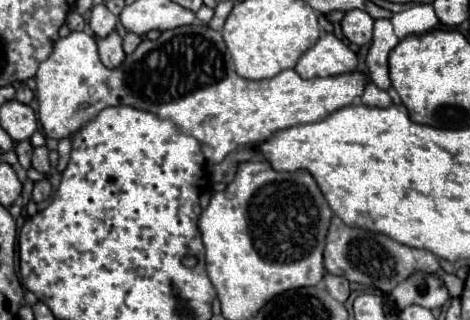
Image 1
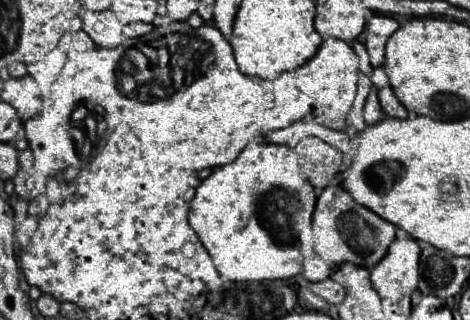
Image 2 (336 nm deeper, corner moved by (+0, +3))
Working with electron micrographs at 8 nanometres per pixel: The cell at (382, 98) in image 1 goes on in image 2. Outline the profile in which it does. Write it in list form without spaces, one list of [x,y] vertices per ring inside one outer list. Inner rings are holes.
[[[385,86],[381,90],[377,90],[377,100],[379,100],[379,106],[381,110],[387,114],[387,116],[407,116],[407,108],[397,100],[395,92],[391,86]]]

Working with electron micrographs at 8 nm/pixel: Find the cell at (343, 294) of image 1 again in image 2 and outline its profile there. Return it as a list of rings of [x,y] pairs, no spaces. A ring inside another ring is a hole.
[[[313,250],[303,252],[303,266],[305,266],[305,270],[303,270],[303,274],[299,274],[299,278],[297,278],[299,282],[301,282],[301,276],[309,284],[323,282],[331,276],[331,268],[327,266],[327,262],[321,256],[317,256]]]

